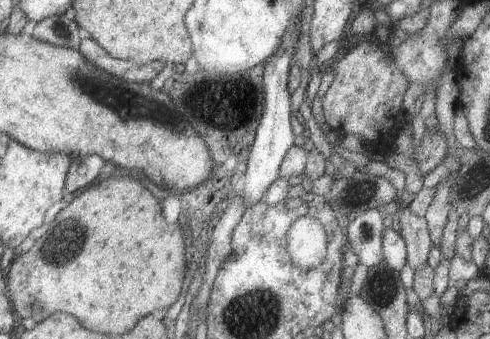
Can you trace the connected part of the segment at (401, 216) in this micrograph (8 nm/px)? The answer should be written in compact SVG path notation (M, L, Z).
M399 208L394 218L401 227L401 237L406 245L406 263L414 271L426 263L427 253L433 246L424 216L417 216L409 208Z

